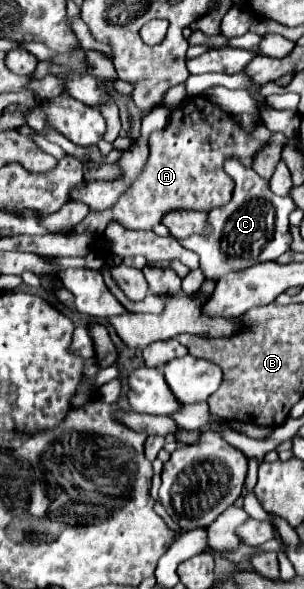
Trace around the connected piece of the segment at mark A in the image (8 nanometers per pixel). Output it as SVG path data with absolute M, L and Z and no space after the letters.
M187 97L181 109L171 113L167 127L151 133L147 165L119 197L119 203L113 209L91 211L77 227L71 229L71 233L101 237L105 227L113 221L119 221L127 229L149 231L153 225L161 223L161 215L165 215L165 211L195 209L209 213L211 209L225 205L233 193L233 181L225 175L223 161L237 155L237 159L245 159L251 167L253 155L267 143L269 137L271 131L263 125L257 125L253 135L249 135L207 99Z

